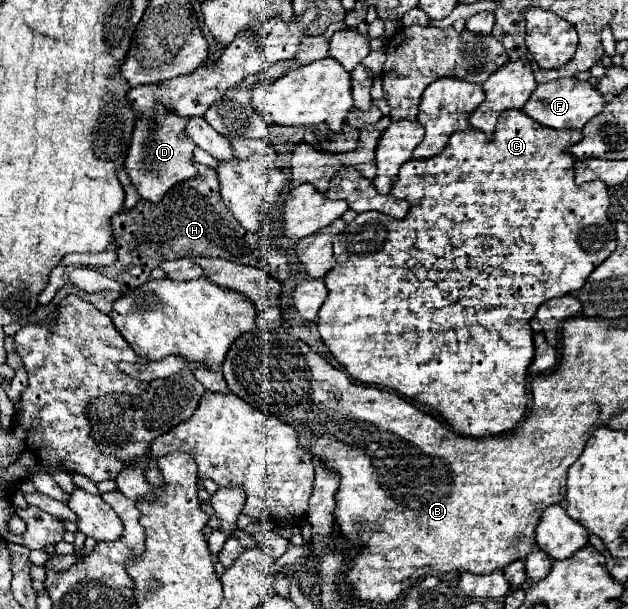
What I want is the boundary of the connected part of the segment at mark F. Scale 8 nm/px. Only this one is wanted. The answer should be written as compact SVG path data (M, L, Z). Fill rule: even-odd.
M574 76L538 84L536 90L532 92L532 98L522 108L522 112L528 114L530 118L534 118L536 122L540 122L548 128L556 128L556 130L566 130L566 128L580 130L592 116L600 114L602 110L604 110L604 96L600 94L600 90L596 90L588 80L582 82Z

